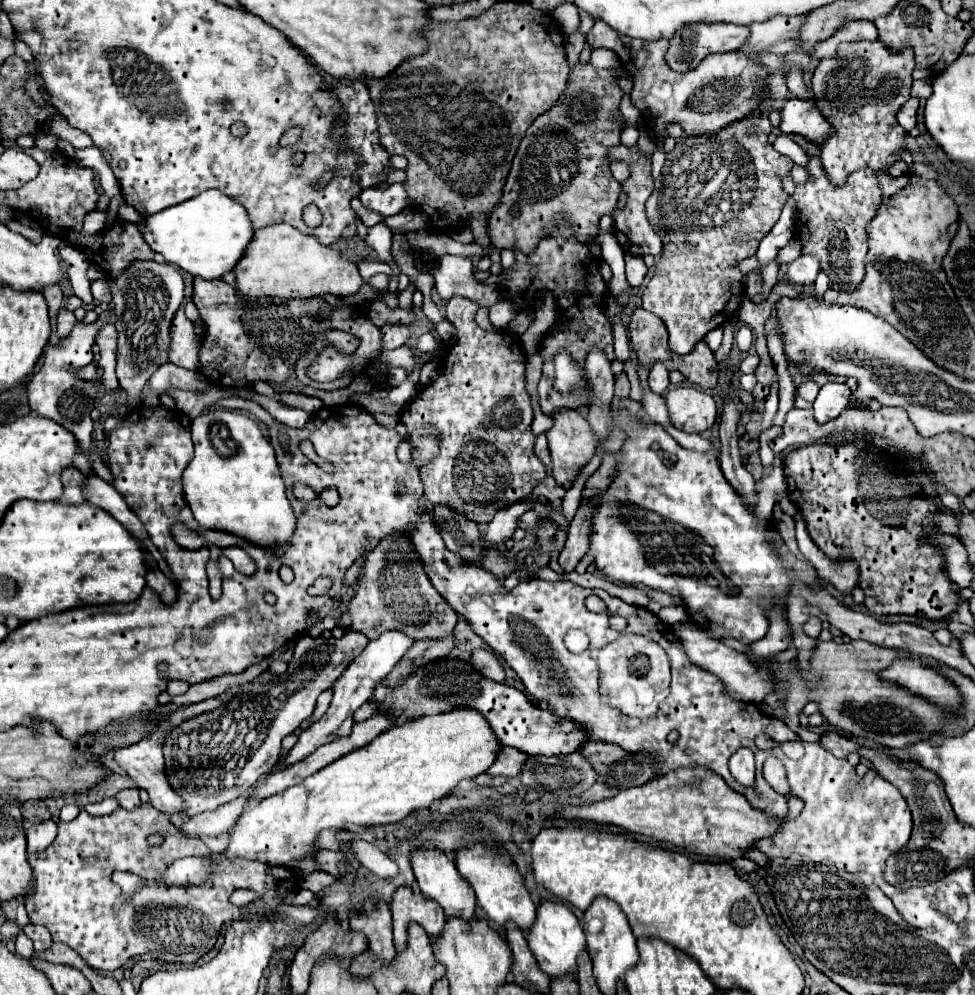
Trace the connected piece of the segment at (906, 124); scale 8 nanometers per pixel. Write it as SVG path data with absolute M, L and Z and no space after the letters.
M912 96L912 98L904 104L904 108L900 108L900 112L896 114L896 116L898 116L898 124L900 124L902 128L906 128L906 130L914 128L914 126L916 126L916 110L918 110L918 98Z

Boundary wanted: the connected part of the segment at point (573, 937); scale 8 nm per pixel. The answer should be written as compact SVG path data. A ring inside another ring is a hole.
M542 902L536 910L536 922L526 934L528 946L540 966L540 970L550 976L566 976L566 974L576 974L578 968L578 958L586 952L586 940L582 926L578 918L570 912L570 908L562 902Z

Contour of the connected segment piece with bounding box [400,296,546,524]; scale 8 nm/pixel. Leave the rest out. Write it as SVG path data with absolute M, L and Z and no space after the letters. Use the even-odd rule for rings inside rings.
M454 296L446 307L446 318L456 328L456 342L448 350L444 366L448 374L440 374L430 386L424 386L420 396L412 398L408 408L400 412L400 422L408 432L418 430L420 426L434 426L438 434L440 452L426 466L420 468L420 478L424 484L424 498L430 504L446 504L460 514L468 516L474 522L490 522L500 508L508 508L524 498L542 482L546 476L546 466L534 460L534 468L530 456L534 452L534 434L530 430L532 424L532 406L524 384L524 364L526 356L522 344L516 336L510 336L506 330L484 330L476 324L474 316L478 312L478 304L468 298Z

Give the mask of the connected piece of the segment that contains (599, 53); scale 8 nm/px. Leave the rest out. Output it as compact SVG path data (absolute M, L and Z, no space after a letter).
M594 48L590 60L592 60L594 66L598 66L598 68L608 68L608 70L616 70L616 68L620 66L618 56L616 56L612 50L608 50L608 48Z

